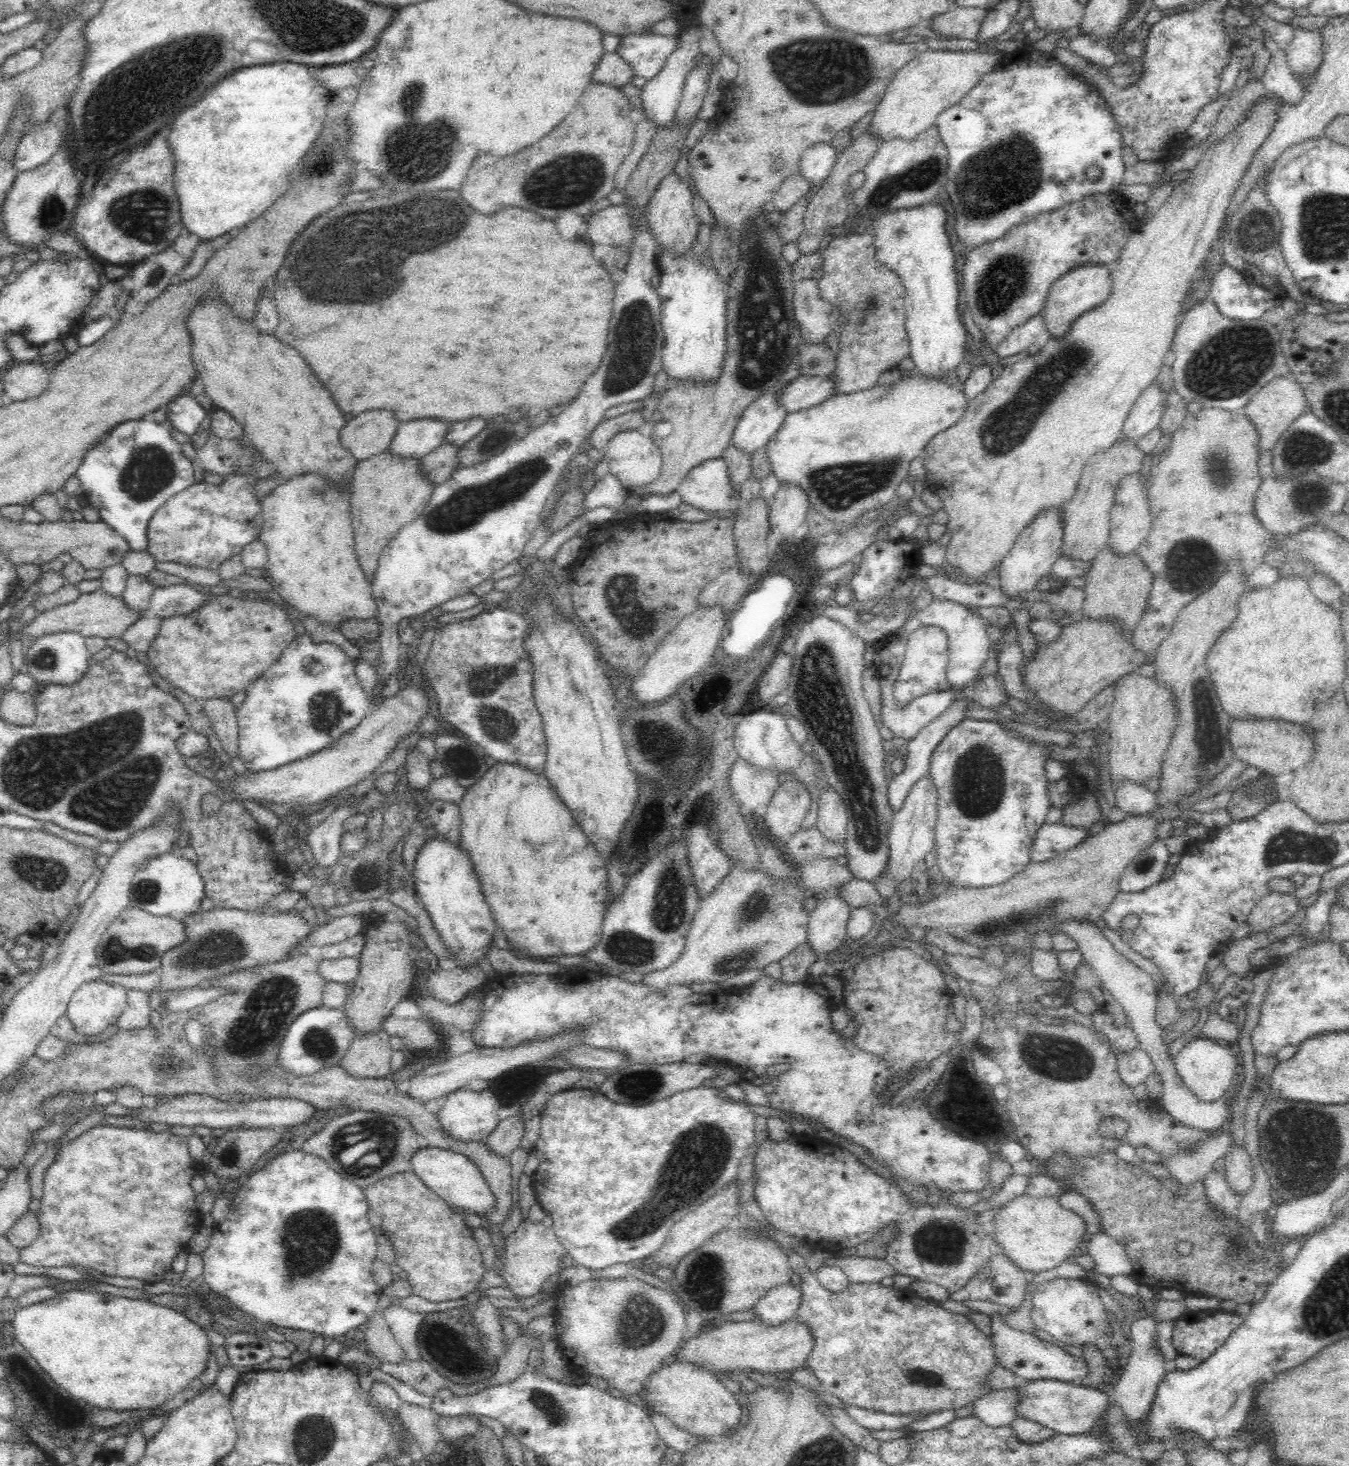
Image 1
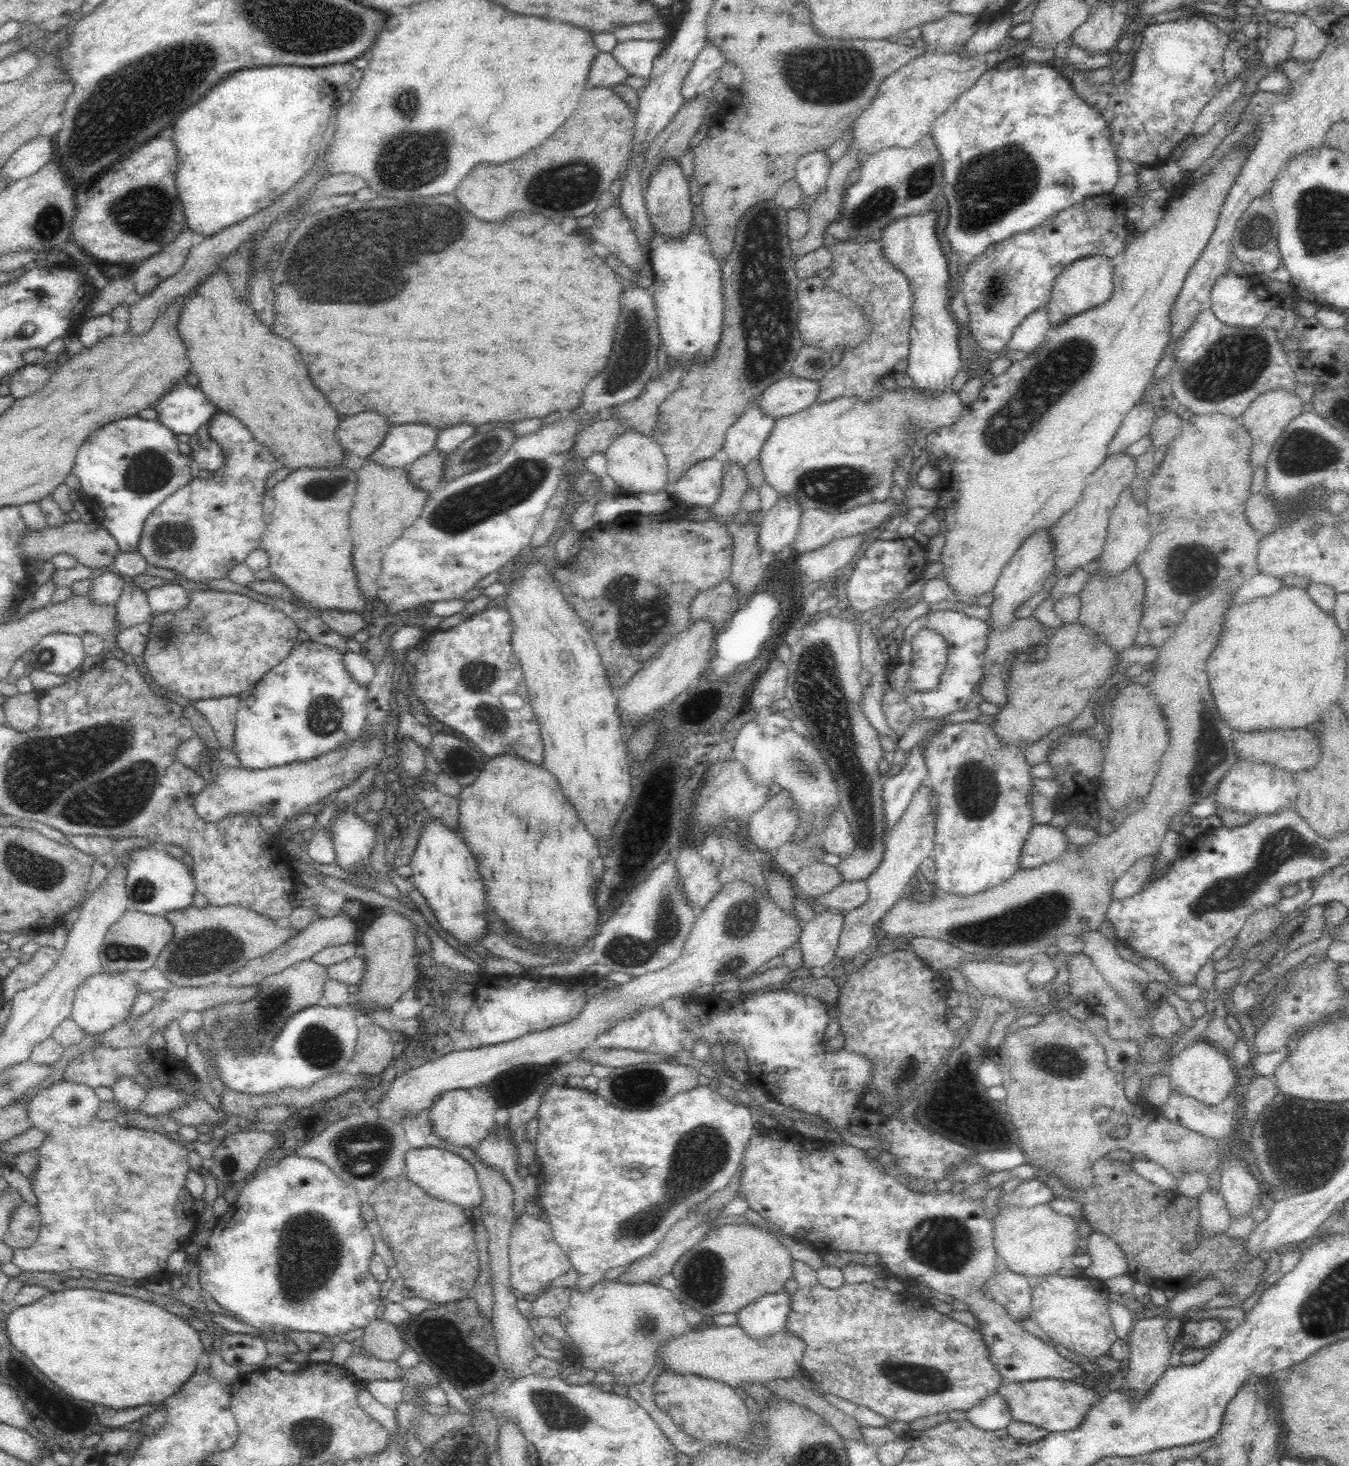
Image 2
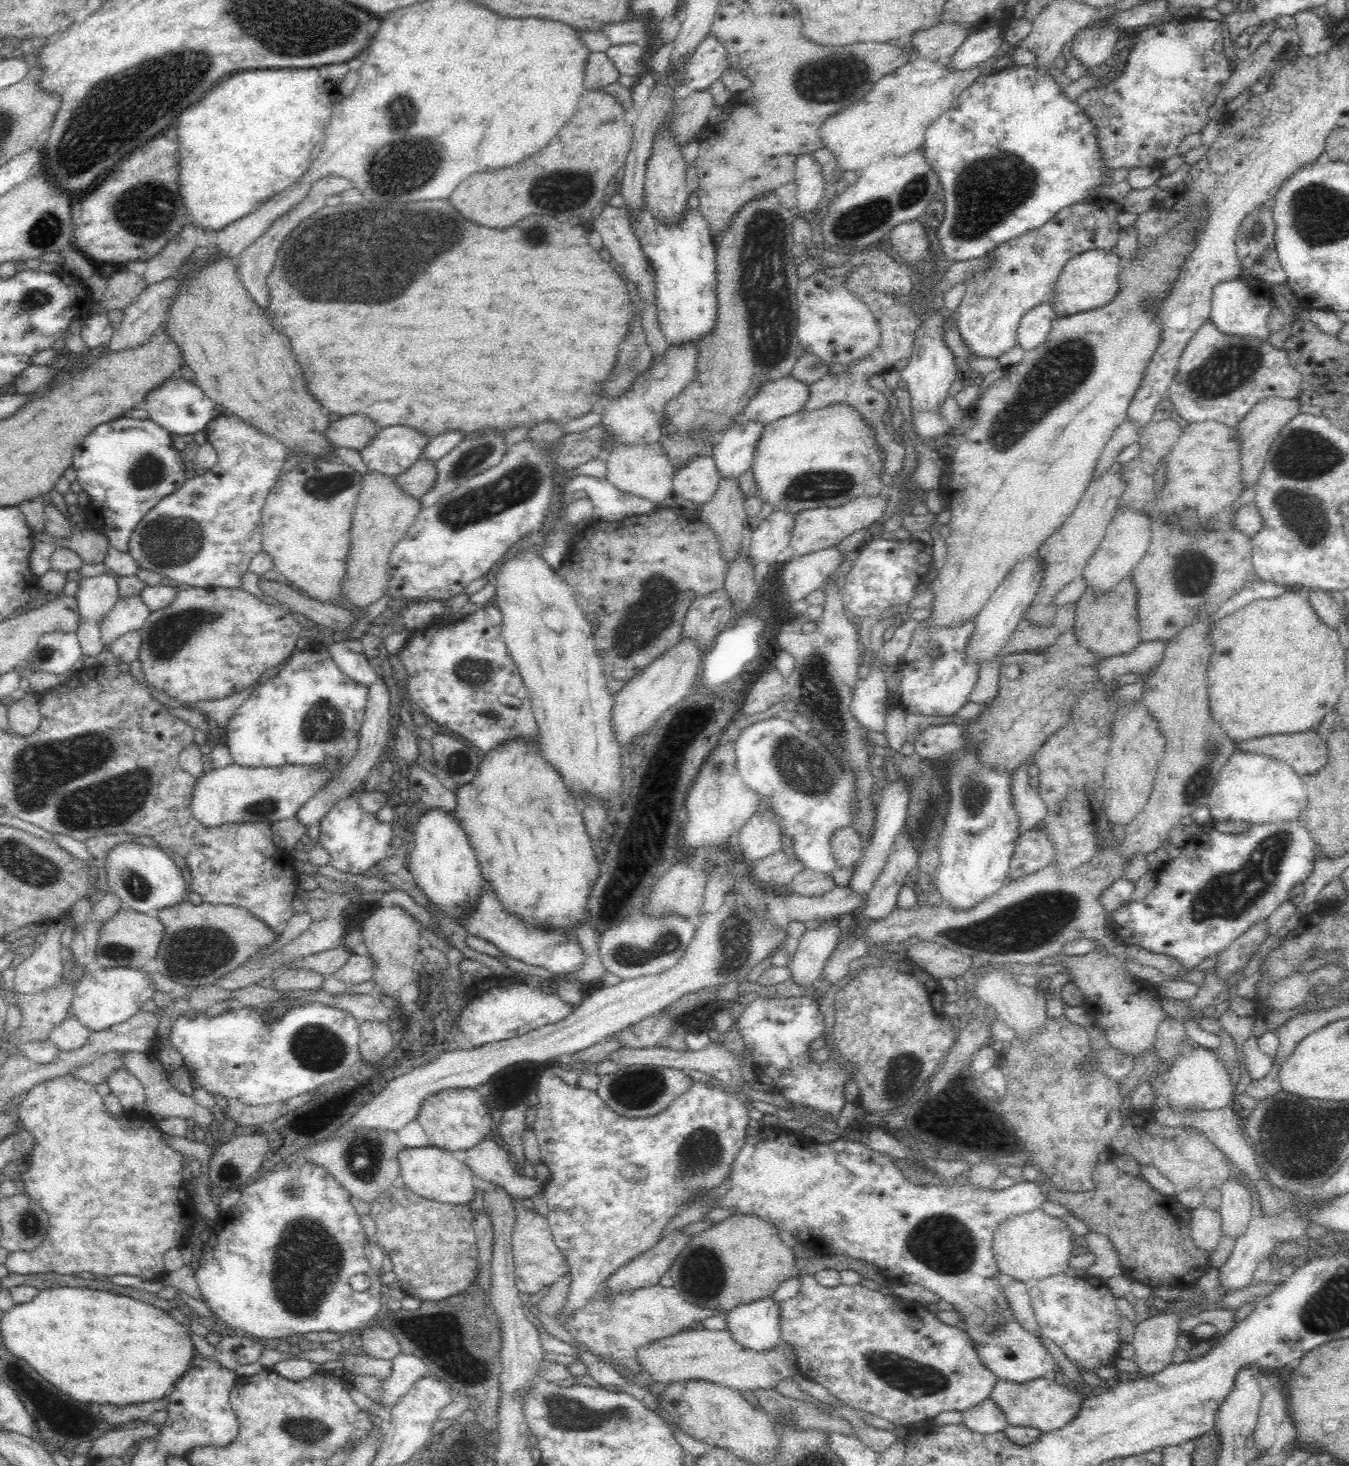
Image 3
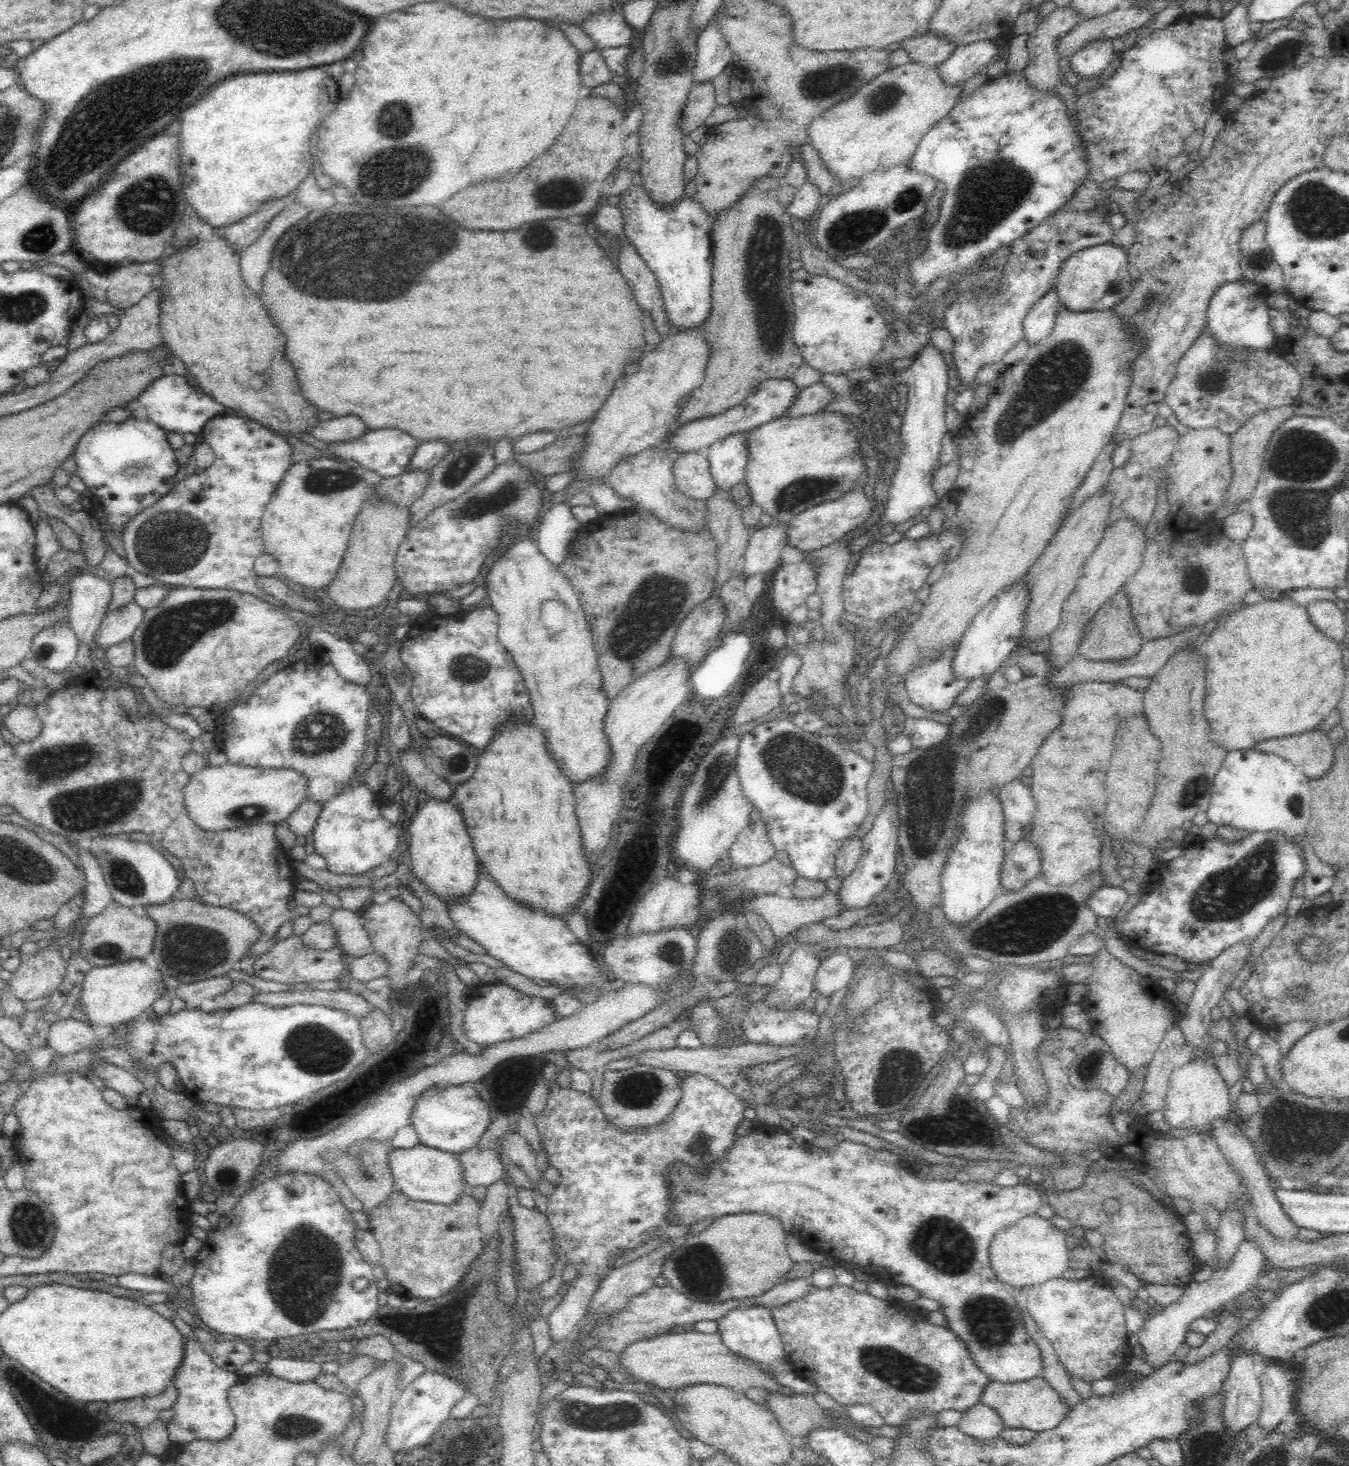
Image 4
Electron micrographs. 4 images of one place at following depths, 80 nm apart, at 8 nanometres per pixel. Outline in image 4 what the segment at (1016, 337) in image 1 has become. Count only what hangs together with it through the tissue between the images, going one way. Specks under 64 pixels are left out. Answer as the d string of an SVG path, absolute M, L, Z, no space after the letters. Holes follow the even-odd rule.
M1057 280L1052 282L1052 288L1040 298L1035 306L1028 311L1024 318L1024 340L1030 346L1046 339L1052 333L1055 326L1056 313L1061 308L1060 298L1056 291Z

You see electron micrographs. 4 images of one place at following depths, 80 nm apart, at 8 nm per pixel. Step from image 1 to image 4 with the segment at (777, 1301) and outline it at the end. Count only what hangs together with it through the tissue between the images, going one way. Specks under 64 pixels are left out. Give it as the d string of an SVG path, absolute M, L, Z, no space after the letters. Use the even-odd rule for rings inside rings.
M744 1306L730 1310L728 1314L717 1320L717 1333L721 1341L734 1355L750 1359L758 1363L762 1370L769 1370L778 1384L788 1386L795 1394L814 1394L819 1391L814 1381L806 1381L796 1376L795 1371L786 1360L783 1342L778 1332L775 1320L768 1306Z

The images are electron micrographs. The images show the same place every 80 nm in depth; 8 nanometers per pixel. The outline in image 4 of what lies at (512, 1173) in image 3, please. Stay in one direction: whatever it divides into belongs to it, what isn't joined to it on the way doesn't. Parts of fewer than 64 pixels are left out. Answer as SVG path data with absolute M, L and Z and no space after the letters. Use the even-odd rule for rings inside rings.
M475 1146L456 1156L460 1161L465 1184L469 1188L485 1186L500 1179L506 1179L512 1189L517 1190L501 1163L499 1154L495 1149L484 1148L480 1150Z

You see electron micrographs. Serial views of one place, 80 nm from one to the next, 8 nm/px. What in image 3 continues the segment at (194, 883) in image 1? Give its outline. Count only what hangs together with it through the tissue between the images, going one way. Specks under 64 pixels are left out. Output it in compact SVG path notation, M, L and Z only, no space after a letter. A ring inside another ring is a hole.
M132 841L122 842L106 854L106 881L112 891L128 909L156 917L159 910L188 900L187 882L182 870L159 847L151 847Z

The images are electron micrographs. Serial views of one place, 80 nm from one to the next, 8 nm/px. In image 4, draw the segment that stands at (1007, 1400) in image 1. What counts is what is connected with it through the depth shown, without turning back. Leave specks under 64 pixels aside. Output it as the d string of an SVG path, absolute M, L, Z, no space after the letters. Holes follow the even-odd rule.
M981 1402L962 1411L957 1427L966 1435L978 1440L988 1440L1001 1436L1004 1423L1000 1415Z

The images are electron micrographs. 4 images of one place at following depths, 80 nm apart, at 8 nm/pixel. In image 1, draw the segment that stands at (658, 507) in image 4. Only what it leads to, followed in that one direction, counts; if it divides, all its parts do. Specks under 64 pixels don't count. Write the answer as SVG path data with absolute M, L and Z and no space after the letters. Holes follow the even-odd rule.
M636 430L617 432L603 451L609 472L630 489L654 482L662 468L662 453L650 436Z

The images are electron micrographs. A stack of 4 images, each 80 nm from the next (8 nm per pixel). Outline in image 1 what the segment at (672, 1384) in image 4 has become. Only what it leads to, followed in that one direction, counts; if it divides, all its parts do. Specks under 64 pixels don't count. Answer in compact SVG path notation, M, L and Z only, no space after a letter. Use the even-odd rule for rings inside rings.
M795 1317L778 1326L768 1326L759 1318L740 1322L726 1321L723 1326L706 1326L699 1335L682 1340L676 1361L705 1368L715 1375L728 1376L726 1372L744 1372L749 1376L752 1369L755 1370L755 1377L759 1373L774 1375L802 1368L812 1354L813 1344L810 1329Z

